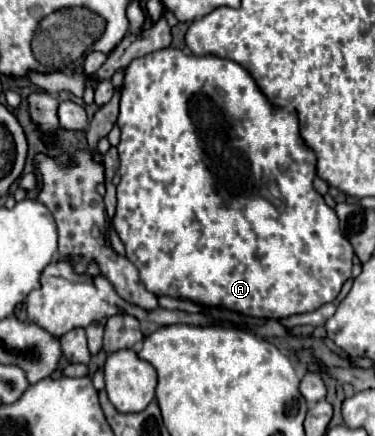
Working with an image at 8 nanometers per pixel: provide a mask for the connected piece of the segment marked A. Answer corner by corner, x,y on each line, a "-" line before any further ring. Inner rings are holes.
163,48
151,54
145,54
141,58
131,60
131,64
125,68
123,88
121,88
121,106
119,106
119,118
117,126
121,128
121,142
119,142
119,176
121,182
117,184
117,212
111,220
113,230
119,234
121,242
125,244
127,258
135,264
139,270
141,282
147,286
149,292
155,296
175,296
175,298
189,298
197,304
205,306
219,306
227,310
235,310
247,316
255,318
287,318
293,314
313,312
319,306
333,302
343,286
345,280
351,278
351,256
355,256
349,240
341,234
339,218
335,210
331,210
323,196
313,188
315,178
315,166
317,156
311,148
303,144
303,138
299,134
299,120
297,112
275,108
259,90
251,74
235,64
233,60
217,58
217,56
195,56
195,54
183,54
177,48
-
271,182
277,182
283,206
275,208
269,200
265,200
259,194
261,186
267,186

